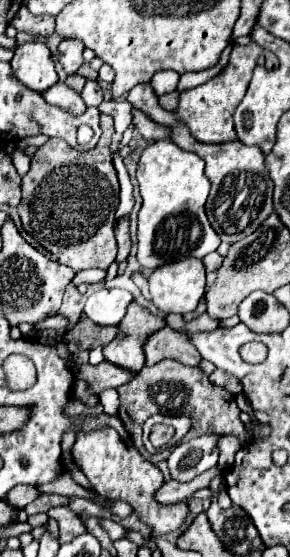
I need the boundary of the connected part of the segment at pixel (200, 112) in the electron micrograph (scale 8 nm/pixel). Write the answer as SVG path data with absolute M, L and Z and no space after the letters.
M234 44L232 52L230 52L230 62L218 76L214 76L210 82L202 84L202 86L196 86L196 88L180 94L180 106L178 106L176 114L180 120L186 122L186 126L190 128L192 136L198 142L218 144L218 142L234 142L236 140L232 114L246 94L246 88L250 84L250 78L252 78L252 72L256 68L256 60L260 54L262 54L262 48L258 44L246 44L246 46Z

